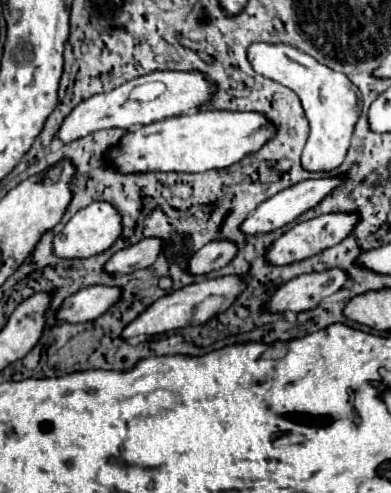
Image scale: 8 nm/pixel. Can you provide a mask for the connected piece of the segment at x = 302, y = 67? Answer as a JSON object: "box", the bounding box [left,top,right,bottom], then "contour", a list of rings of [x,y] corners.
{"box":[247,43,361,171],"contour":[[[253,43],[247,49],[247,59],[259,75],[289,87],[301,99],[305,115],[311,125],[311,135],[301,155],[303,167],[307,171],[331,171],[339,167],[345,159],[351,133],[361,115],[361,97],[359,97],[361,93],[349,81],[349,77],[329,69],[327,65],[321,65],[317,59],[285,43],[273,43],[273,45]]]}

